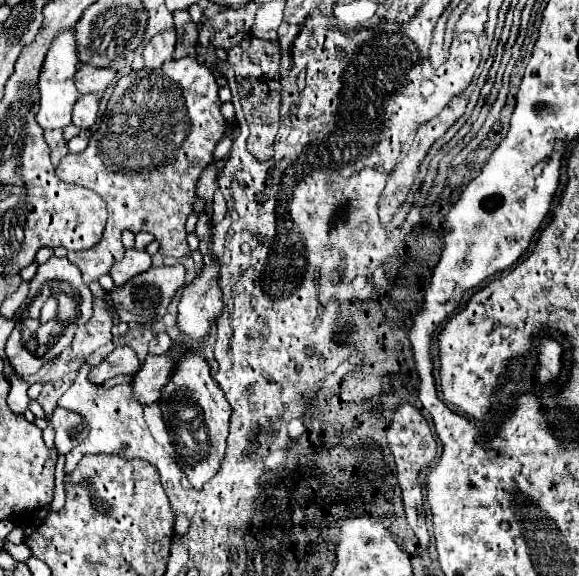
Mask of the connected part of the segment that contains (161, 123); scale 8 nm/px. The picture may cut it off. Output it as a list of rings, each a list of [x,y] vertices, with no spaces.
[[[197,56],[167,60],[159,70],[137,70],[127,76],[121,76],[115,82],[115,90],[109,98],[103,116],[93,126],[93,134],[89,138],[87,148],[81,154],[67,154],[61,160],[61,164],[57,166],[57,178],[97,192],[105,200],[109,210],[101,242],[85,252],[69,252],[69,260],[73,260],[73,264],[81,268],[85,284],[91,284],[93,280],[99,280],[99,276],[109,274],[109,268],[123,258],[123,230],[151,232],[161,244],[161,256],[179,258],[189,254],[185,220],[193,212],[193,200],[197,198],[195,184],[203,168],[213,162],[211,154],[215,144],[221,136],[229,132],[229,126],[219,112],[221,100],[217,90],[219,86],[215,82],[215,74]]]

